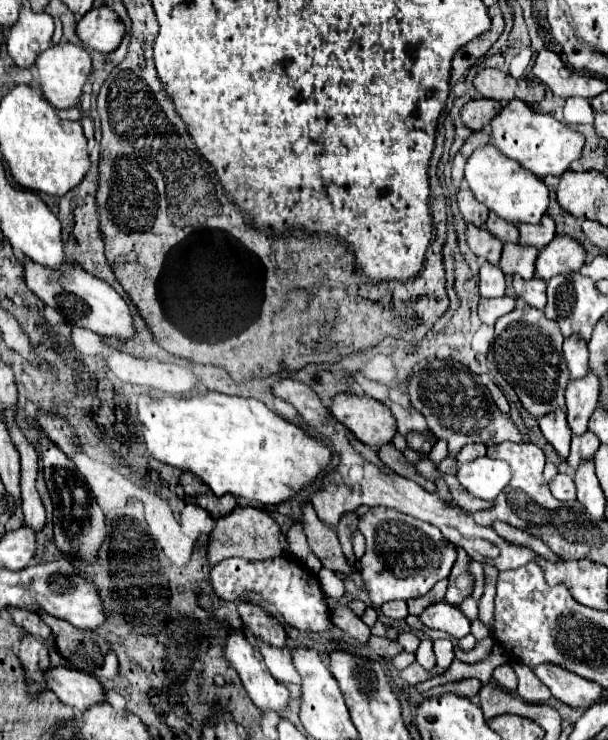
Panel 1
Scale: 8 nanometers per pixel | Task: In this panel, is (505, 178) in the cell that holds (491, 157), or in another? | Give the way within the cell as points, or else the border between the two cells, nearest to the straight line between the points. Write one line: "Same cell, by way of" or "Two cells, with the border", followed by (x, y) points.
Same cell, by way of (498, 168)

